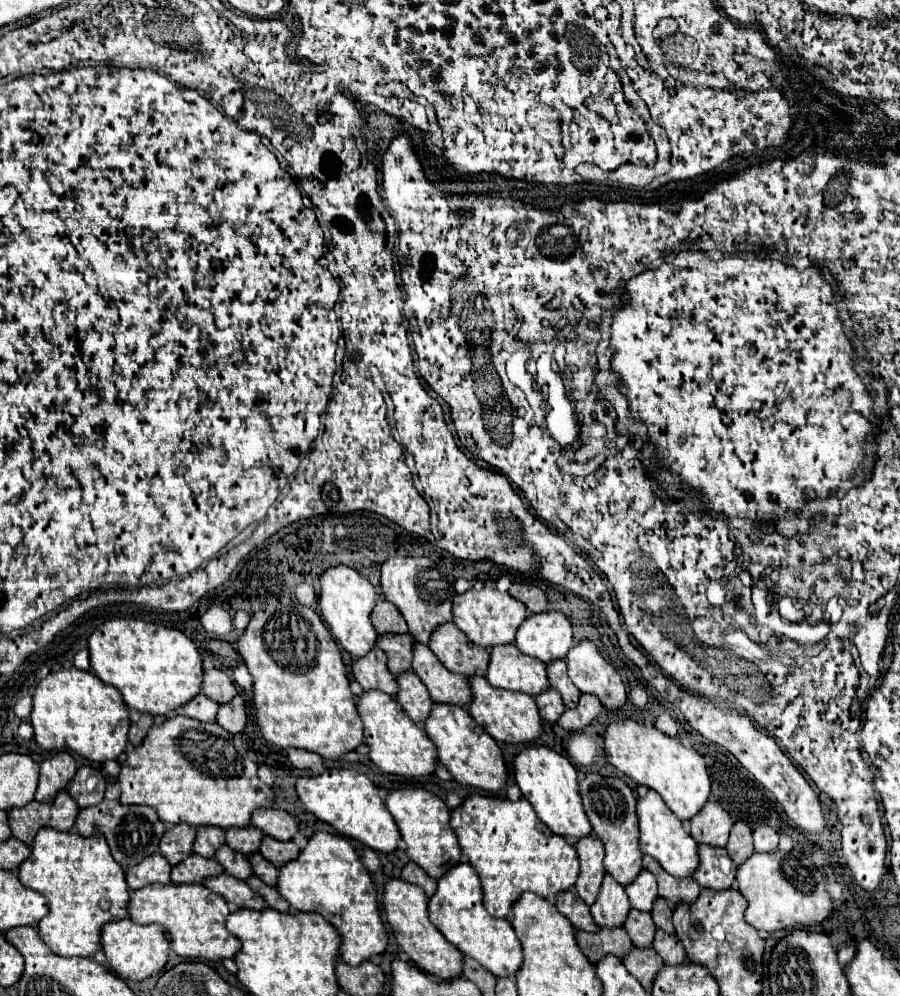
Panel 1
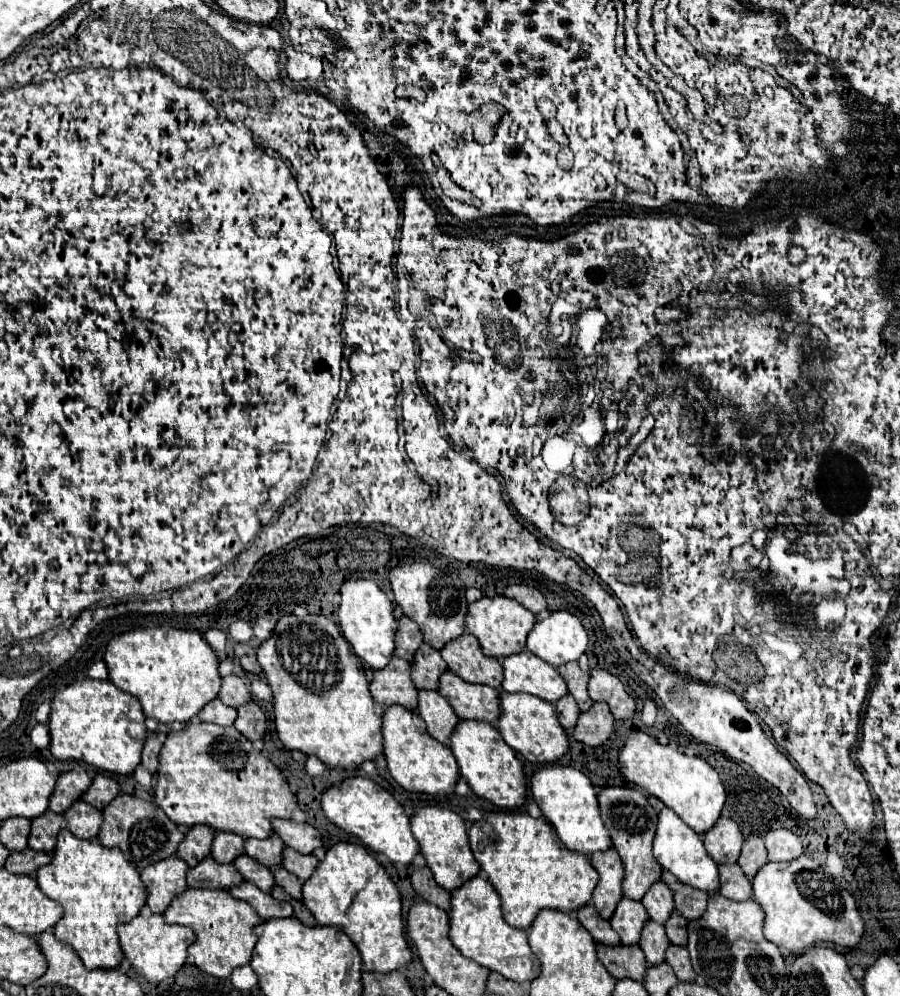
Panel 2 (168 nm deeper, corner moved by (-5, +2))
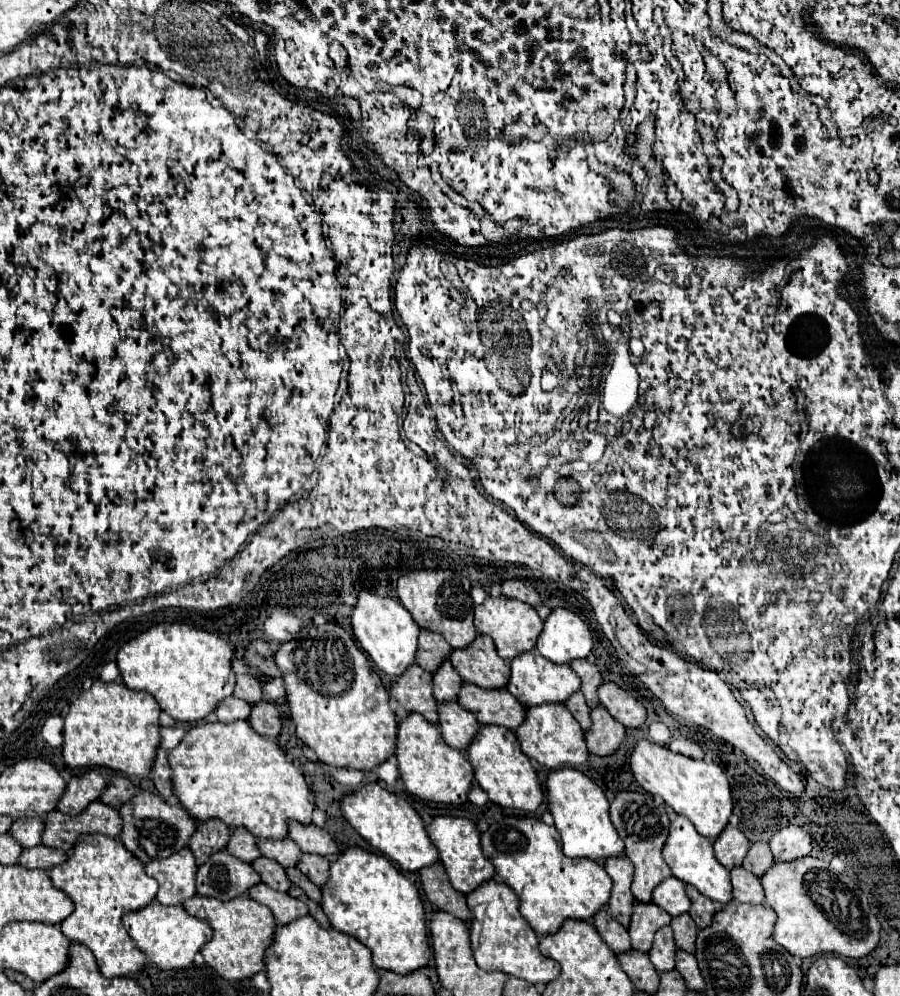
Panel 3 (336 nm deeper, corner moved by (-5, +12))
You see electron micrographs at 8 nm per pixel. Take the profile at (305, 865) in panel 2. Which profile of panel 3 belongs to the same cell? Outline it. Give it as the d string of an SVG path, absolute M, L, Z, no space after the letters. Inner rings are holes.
M303 855L303 859L299 861L299 869L317 885L317 887L323 887L327 883L327 877L329 877L329 865L331 861L327 857L321 857L321 855Z

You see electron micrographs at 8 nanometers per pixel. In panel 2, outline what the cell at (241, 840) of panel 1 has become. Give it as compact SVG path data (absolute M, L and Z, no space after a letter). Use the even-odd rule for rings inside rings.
M271 833L271 837L267 839L245 839L245 853L267 867L279 865L283 847L283 841L275 833Z

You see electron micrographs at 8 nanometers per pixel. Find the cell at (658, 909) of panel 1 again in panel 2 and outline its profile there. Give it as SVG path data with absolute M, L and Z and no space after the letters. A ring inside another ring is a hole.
M673 911L665 923L665 931L671 943L685 945L687 943L687 919L681 917L679 911Z

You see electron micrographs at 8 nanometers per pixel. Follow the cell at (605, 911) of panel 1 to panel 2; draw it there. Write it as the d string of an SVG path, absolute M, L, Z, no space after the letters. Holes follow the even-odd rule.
M623 897L611 915L609 923L619 933L621 943L635 945L639 941L639 933L643 927L643 921L647 921L647 911L643 909L641 901L633 901L629 897Z

